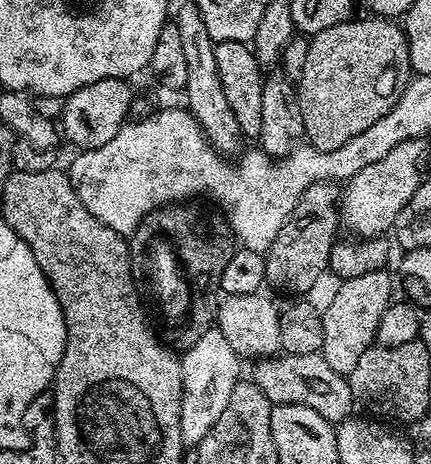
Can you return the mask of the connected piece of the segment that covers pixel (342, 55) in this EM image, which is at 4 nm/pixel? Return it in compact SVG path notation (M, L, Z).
M354 17L346 23L323 29L313 43L312 51L301 62L301 76L295 86L299 110L303 112L305 139L308 146L320 151L334 151L351 137L359 137L391 106L391 99L381 92L381 78L392 67L409 67L409 46L404 26L397 27L392 18Z

